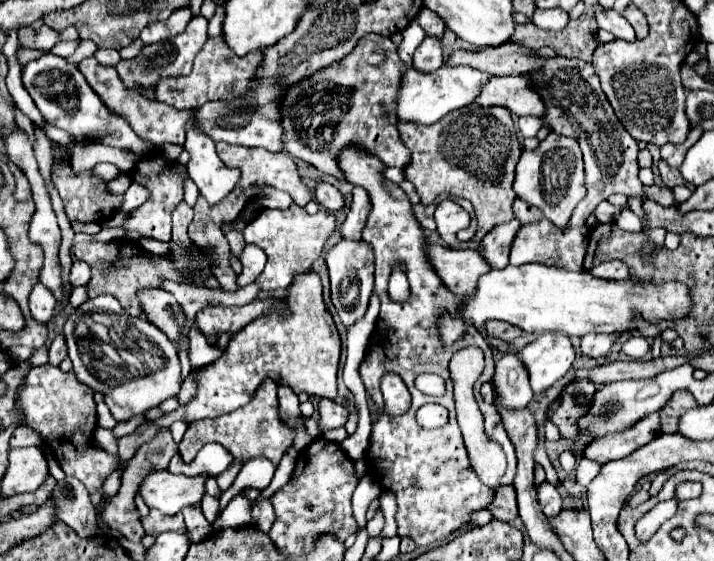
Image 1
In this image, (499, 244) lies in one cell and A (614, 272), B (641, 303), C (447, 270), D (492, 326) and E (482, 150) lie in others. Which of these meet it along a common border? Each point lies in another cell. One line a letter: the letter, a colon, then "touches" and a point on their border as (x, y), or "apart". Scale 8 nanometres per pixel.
A: apart
B: touches (501, 268)
C: touches (485, 259)
D: apart
E: touches (491, 229)

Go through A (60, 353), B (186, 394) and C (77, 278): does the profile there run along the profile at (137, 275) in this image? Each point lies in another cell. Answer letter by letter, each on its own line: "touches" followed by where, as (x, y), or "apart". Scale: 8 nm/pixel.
A: apart
B: apart
C: touches (89, 267)

